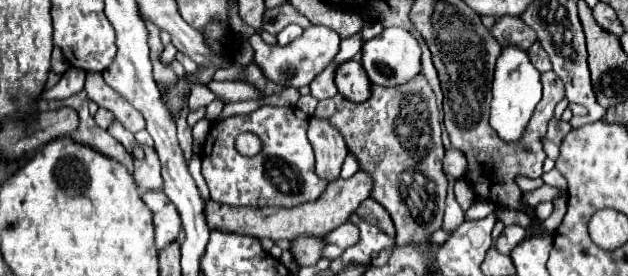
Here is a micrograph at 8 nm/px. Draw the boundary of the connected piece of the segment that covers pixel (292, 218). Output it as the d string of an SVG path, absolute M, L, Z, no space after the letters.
M364 171L354 173L350 179L336 179L328 183L326 191L316 199L302 205L296 205L292 209L280 209L280 207L228 207L220 205L216 201L206 203L206 219L208 227L224 227L226 231L242 231L244 235L256 235L256 237L270 237L272 241L278 239L296 239L302 235L324 235L342 223L346 223L348 215L356 211L356 207L370 195L372 179L364 175Z

